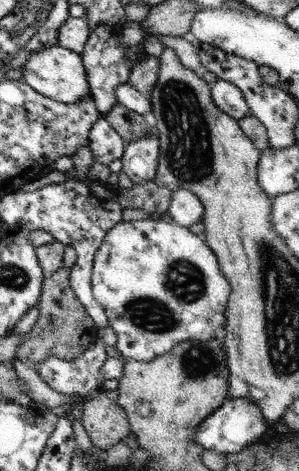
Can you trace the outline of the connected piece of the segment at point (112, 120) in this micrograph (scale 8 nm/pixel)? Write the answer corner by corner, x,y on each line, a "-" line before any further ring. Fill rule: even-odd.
115,103
112,109
103,115
103,118
111,128
115,129
115,132
119,133
125,144
144,139
147,136
157,138
156,127
148,125
143,119
143,115
133,112
119,103

